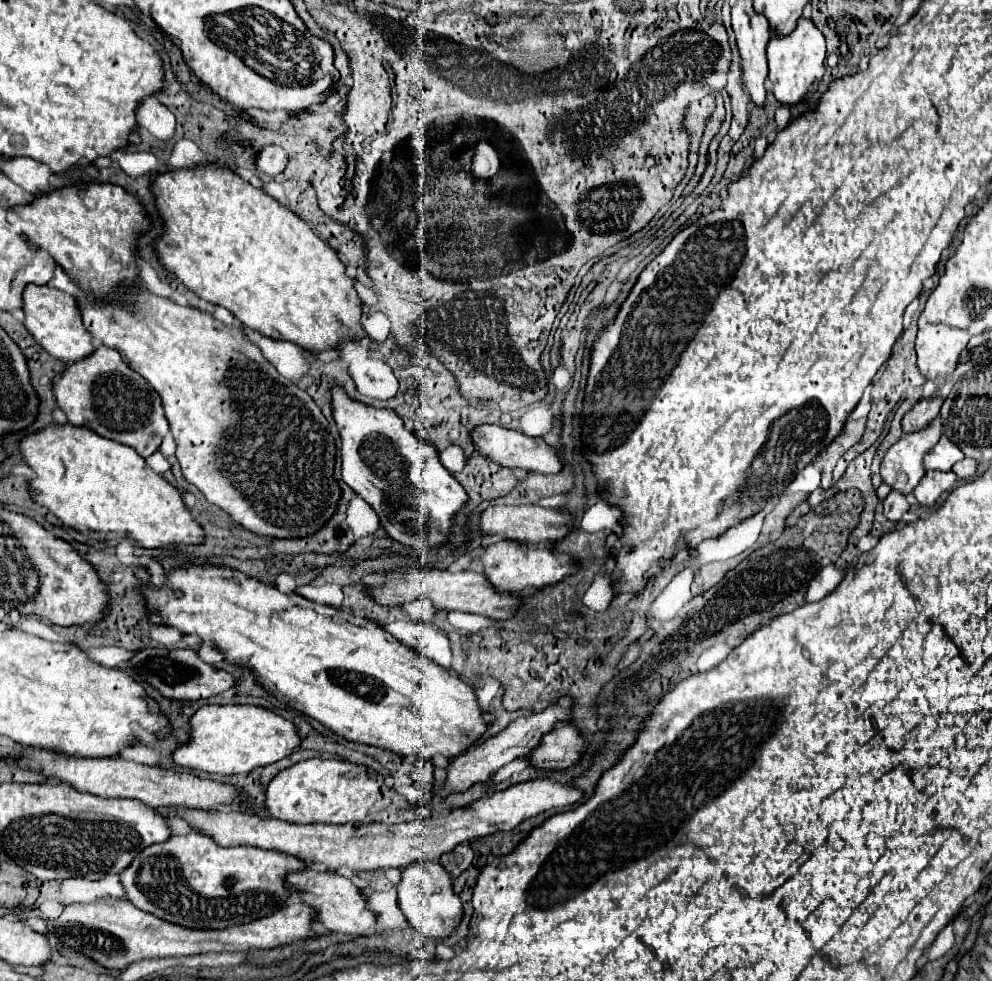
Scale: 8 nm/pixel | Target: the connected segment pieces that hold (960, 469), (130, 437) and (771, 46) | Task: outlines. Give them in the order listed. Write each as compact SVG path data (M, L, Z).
M962 459L962 461L958 461L954 467L952 467L952 471L958 475L958 479L960 481L966 481L966 479L970 479L974 473L976 473L976 461L974 459Z
M98 345L90 357L86 355L76 363L66 365L66 369L60 373L58 381L54 381L54 395L56 395L56 403L66 413L66 417L72 425L84 425L106 439L128 445L128 447L136 449L140 457L152 455L160 447L162 437L168 433L168 421L164 415L162 401L158 399L158 393L146 383L146 379L142 379L142 375L138 375L122 359L122 355L118 351L114 351L110 347Z
M800 17L796 29L790 35L774 35L770 31L770 41L768 41L768 69L770 69L770 85L774 97L784 103L784 105L796 105L808 89L822 81L824 75L824 59L826 59L826 45L824 45L824 35L818 31L818 27L812 23L812 19Z

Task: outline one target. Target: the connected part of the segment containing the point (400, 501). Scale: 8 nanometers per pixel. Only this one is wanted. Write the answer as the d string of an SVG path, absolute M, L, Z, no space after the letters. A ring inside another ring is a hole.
M338 383L332 385L330 395L332 417L338 425L338 433L342 439L342 479L378 513L380 525L392 539L404 545L412 545L414 549L428 547L428 543L424 543L424 537L428 535L432 537L432 543L442 543L446 539L444 533L448 533L452 515L468 501L468 495L462 489L462 485L454 479L454 475L440 463L436 447L426 445L416 433L410 433L404 427L404 421L392 409L380 409L374 405L354 401Z

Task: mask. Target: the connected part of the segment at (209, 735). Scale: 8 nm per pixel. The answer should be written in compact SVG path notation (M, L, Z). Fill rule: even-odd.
M204 705L190 717L190 737L172 751L174 765L236 775L284 759L298 747L296 729L284 717L256 705Z

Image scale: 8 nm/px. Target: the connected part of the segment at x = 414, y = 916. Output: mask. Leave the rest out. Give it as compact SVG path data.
M412 863L402 869L402 879L398 883L398 901L404 911L406 921L418 929L424 937L442 939L448 937L462 919L462 903L452 891L452 879L440 863Z

